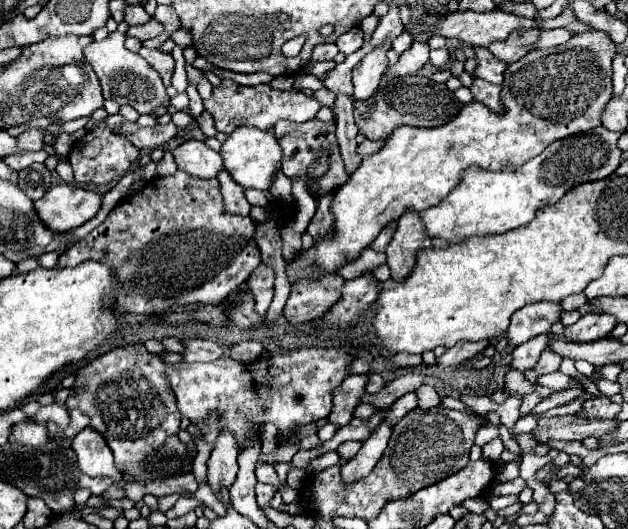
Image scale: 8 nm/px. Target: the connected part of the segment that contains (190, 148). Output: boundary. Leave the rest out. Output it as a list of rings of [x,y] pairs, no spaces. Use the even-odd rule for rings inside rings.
[[[186,141],[172,151],[178,169],[198,179],[212,179],[222,169],[220,153],[208,149],[202,141]]]

